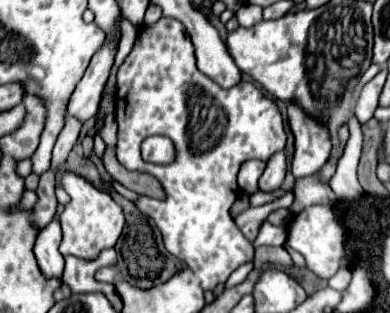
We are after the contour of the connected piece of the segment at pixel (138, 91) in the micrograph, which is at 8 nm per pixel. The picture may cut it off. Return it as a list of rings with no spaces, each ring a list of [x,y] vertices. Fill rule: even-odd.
[[[160,17],[156,23],[152,23],[152,25],[142,25],[142,27],[140,27],[138,37],[136,37],[136,41],[134,41],[134,47],[132,47],[130,55],[128,55],[128,57],[124,59],[124,63],[118,67],[118,75],[116,75],[116,123],[118,123],[118,145],[116,145],[116,159],[118,159],[118,163],[120,163],[122,167],[126,167],[128,171],[146,171],[146,173],[154,175],[154,177],[160,181],[160,185],[162,185],[162,189],[164,189],[164,193],[166,193],[166,201],[140,195],[140,197],[134,201],[134,205],[140,209],[140,213],[148,215],[148,217],[156,223],[156,227],[158,227],[160,233],[162,233],[166,251],[172,253],[172,255],[176,255],[180,261],[184,261],[184,263],[192,269],[192,273],[200,279],[202,289],[214,291],[218,285],[224,285],[226,279],[230,277],[230,273],[232,273],[238,265],[242,265],[242,263],[254,259],[254,247],[252,247],[252,243],[242,235],[242,231],[236,227],[234,219],[232,219],[230,213],[228,213],[230,207],[232,207],[232,203],[238,199],[238,193],[240,193],[238,183],[236,183],[238,169],[240,169],[240,165],[242,165],[244,161],[248,161],[248,159],[268,161],[272,153],[276,153],[278,149],[284,149],[284,145],[286,145],[284,121],[282,121],[282,115],[280,115],[280,109],[278,109],[275,100],[269,96],[262,95],[262,91],[260,91],[256,85],[252,85],[250,81],[242,81],[240,85],[236,85],[236,87],[232,87],[232,89],[220,89],[210,77],[206,77],[204,73],[198,71],[196,59],[194,59],[192,41],[184,35],[184,25],[182,25],[180,21],[176,21],[176,19]],[[150,135],[164,135],[164,137],[172,139],[172,143],[174,143],[174,147],[176,147],[176,157],[174,157],[172,163],[168,163],[168,165],[154,165],[154,163],[148,163],[148,161],[144,161],[144,159],[140,157],[140,143],[142,143],[146,137],[150,137]]]

